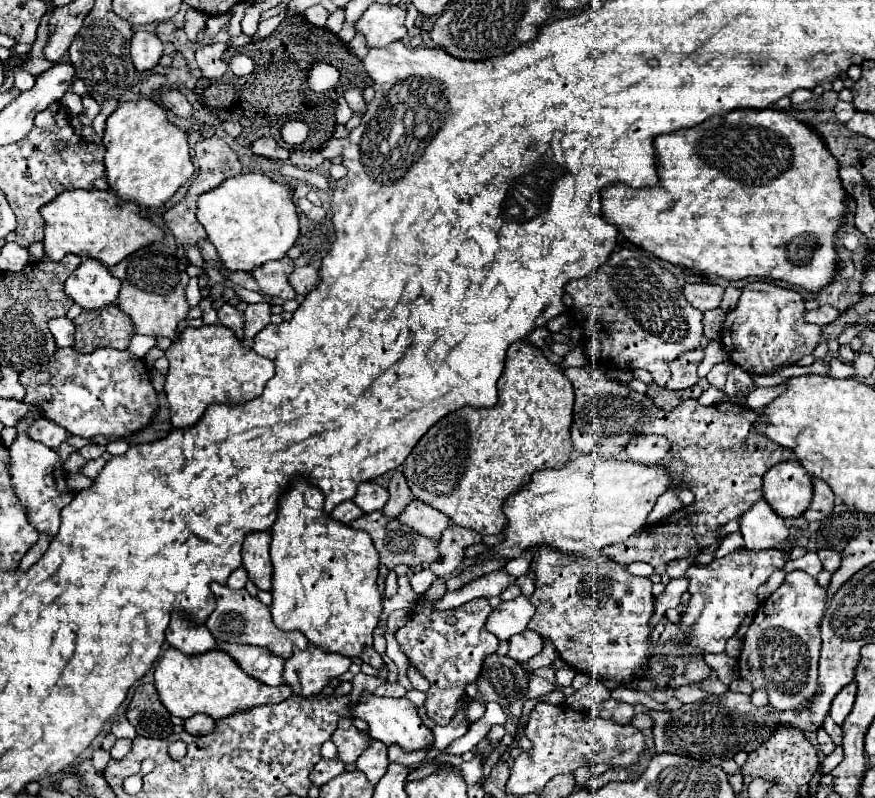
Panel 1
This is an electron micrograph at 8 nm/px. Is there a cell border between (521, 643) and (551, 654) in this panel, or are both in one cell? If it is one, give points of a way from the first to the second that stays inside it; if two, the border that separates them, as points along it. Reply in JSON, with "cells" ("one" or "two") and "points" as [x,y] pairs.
{"cells":"two","points":[[525,664],[530,659],[532,659],[533,657],[537,656],[542,652],[543,637]]}

